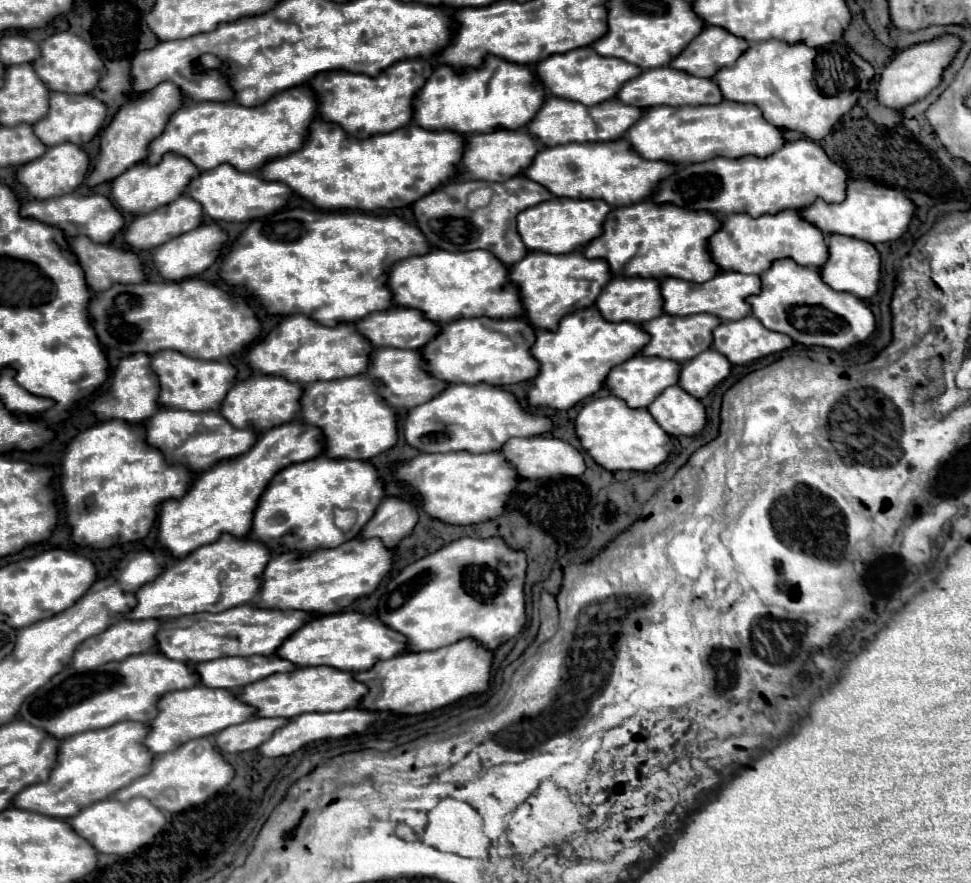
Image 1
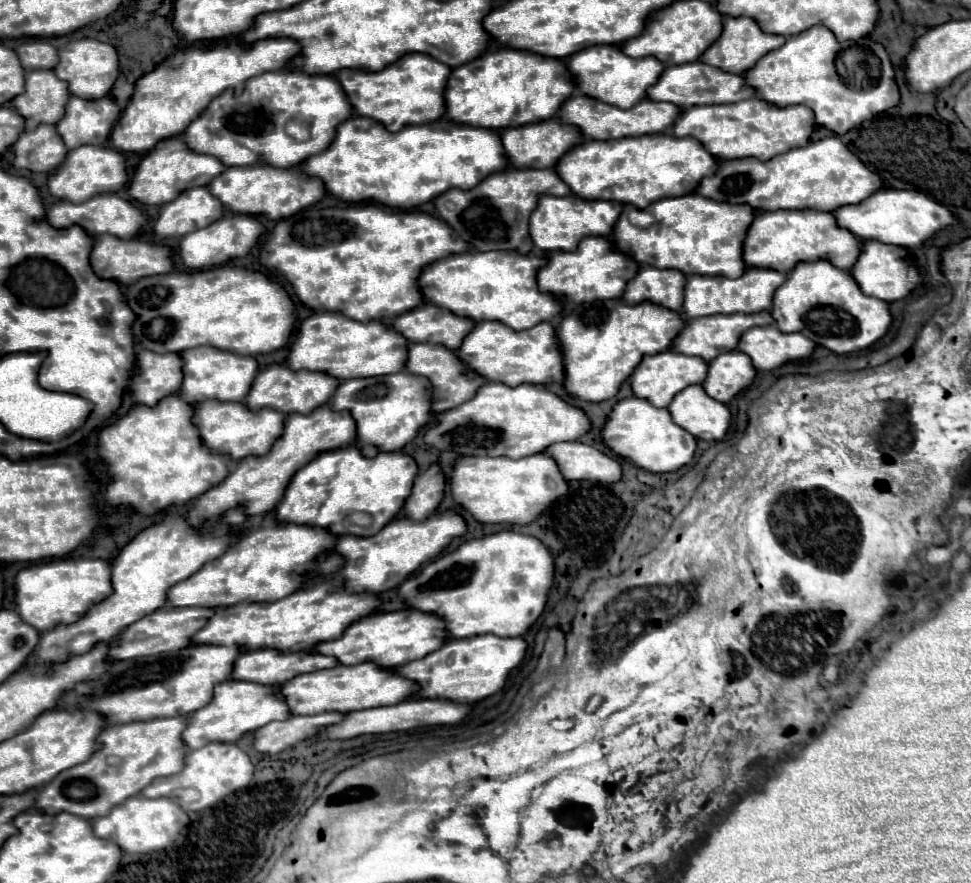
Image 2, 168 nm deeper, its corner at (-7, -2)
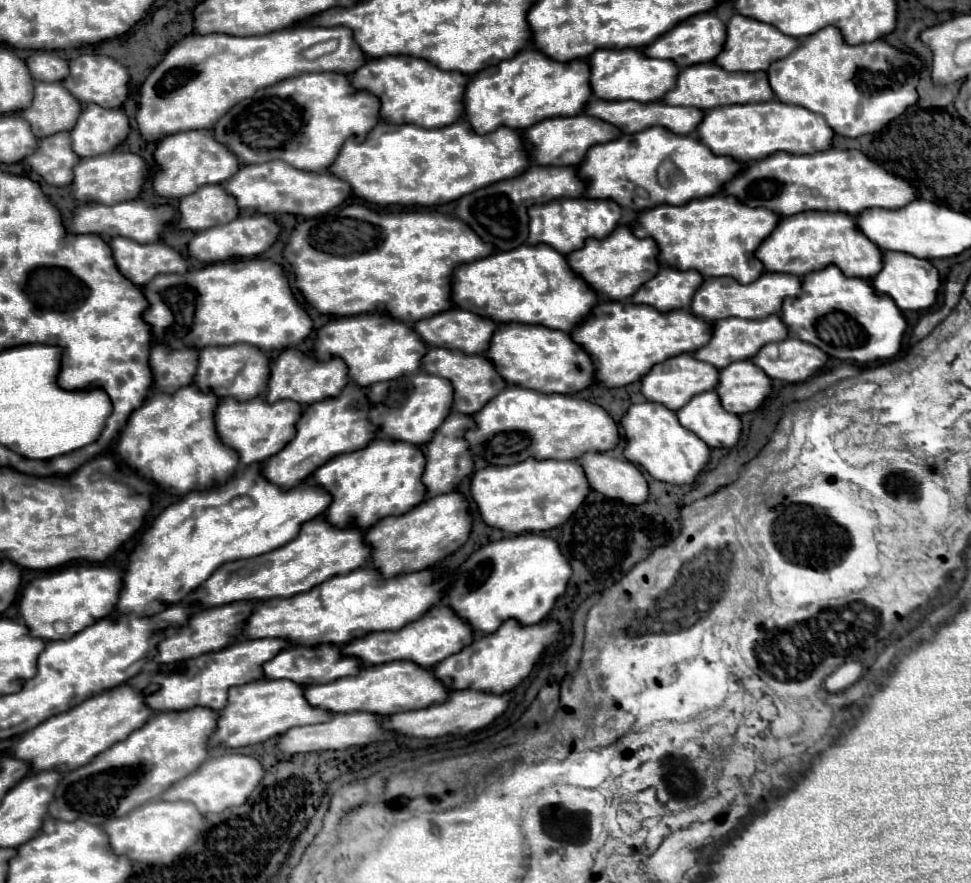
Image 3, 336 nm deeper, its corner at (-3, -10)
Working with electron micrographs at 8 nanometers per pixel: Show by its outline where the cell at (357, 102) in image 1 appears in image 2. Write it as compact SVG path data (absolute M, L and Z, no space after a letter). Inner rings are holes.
M405 54L397 62L379 72L339 70L335 76L343 86L357 116L375 118L387 130L399 132L403 126L419 122L435 122L445 112L443 90L451 68L427 54Z

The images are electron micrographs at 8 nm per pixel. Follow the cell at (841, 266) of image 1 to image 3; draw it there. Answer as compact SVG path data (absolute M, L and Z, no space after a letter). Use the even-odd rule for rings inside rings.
M885 252L883 260L883 270L873 278L873 288L879 294L889 294L901 310L927 310L935 304L941 280L939 270L929 260L921 260L903 252Z

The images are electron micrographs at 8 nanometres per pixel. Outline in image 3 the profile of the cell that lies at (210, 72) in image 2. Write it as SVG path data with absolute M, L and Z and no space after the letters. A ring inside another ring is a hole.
M299 24L291 26L285 30L277 30L271 34L263 36L229 36L229 34L191 34L185 36L189 40L179 40L175 42L161 64L153 68L153 72L147 76L147 80L141 84L139 92L139 110L137 110L137 126L141 134L147 140L159 140L163 136L175 134L175 132L187 132L187 130L201 130L201 128L211 128L215 122L235 106L235 102L241 102L245 98L251 98L257 90L263 90L267 86L273 86L275 82L281 82L283 78L291 78L295 74L305 74L305 72L345 72L353 74L367 62L367 56L363 50L357 46L353 40L353 32L345 26L333 26L333 28L305 28L309 24ZM327 40L339 40L339 48L333 54L327 54L317 60L305 60L301 56L303 50L327 42Z

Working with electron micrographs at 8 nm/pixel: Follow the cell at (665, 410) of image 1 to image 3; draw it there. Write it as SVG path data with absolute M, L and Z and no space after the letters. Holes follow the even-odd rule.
M715 390L697 394L689 404L677 410L679 422L697 434L711 448L731 448L741 436L741 418L719 406Z

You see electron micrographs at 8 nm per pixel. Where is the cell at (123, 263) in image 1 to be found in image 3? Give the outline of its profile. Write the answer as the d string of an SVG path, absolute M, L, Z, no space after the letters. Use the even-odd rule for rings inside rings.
M129 238L109 242L119 272L137 286L145 286L157 274L183 274L189 270L187 260L165 242L139 244Z

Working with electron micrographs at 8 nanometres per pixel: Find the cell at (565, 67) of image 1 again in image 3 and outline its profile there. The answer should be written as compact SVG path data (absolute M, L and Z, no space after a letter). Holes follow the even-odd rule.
M625 48L625 50L597 50L591 58L591 88L593 94L601 100L637 100L637 102L653 102L663 98L671 86L675 86L675 74L679 68L675 62L643 58L643 50Z

